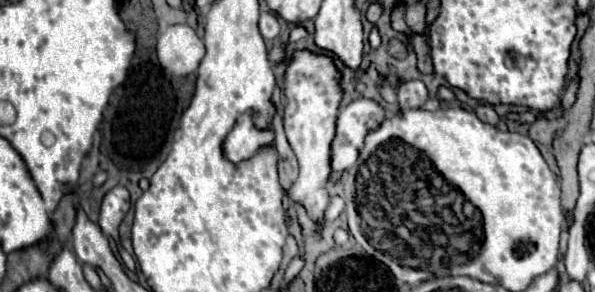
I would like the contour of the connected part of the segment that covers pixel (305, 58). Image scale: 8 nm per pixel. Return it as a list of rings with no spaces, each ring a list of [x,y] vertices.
[[[308,49],[294,51],[284,71],[284,131],[286,139],[300,163],[296,183],[285,192],[292,201],[302,203],[312,219],[320,221],[328,207],[328,175],[330,175],[330,143],[336,135],[336,111],[342,101],[342,73],[330,55],[316,55]]]

